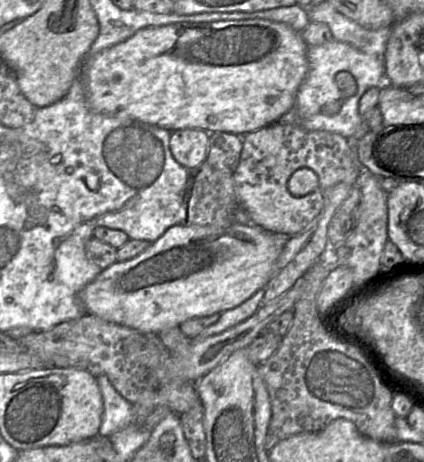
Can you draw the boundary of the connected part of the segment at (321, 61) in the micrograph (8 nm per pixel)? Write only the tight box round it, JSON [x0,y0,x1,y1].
[277,39,385,138]

